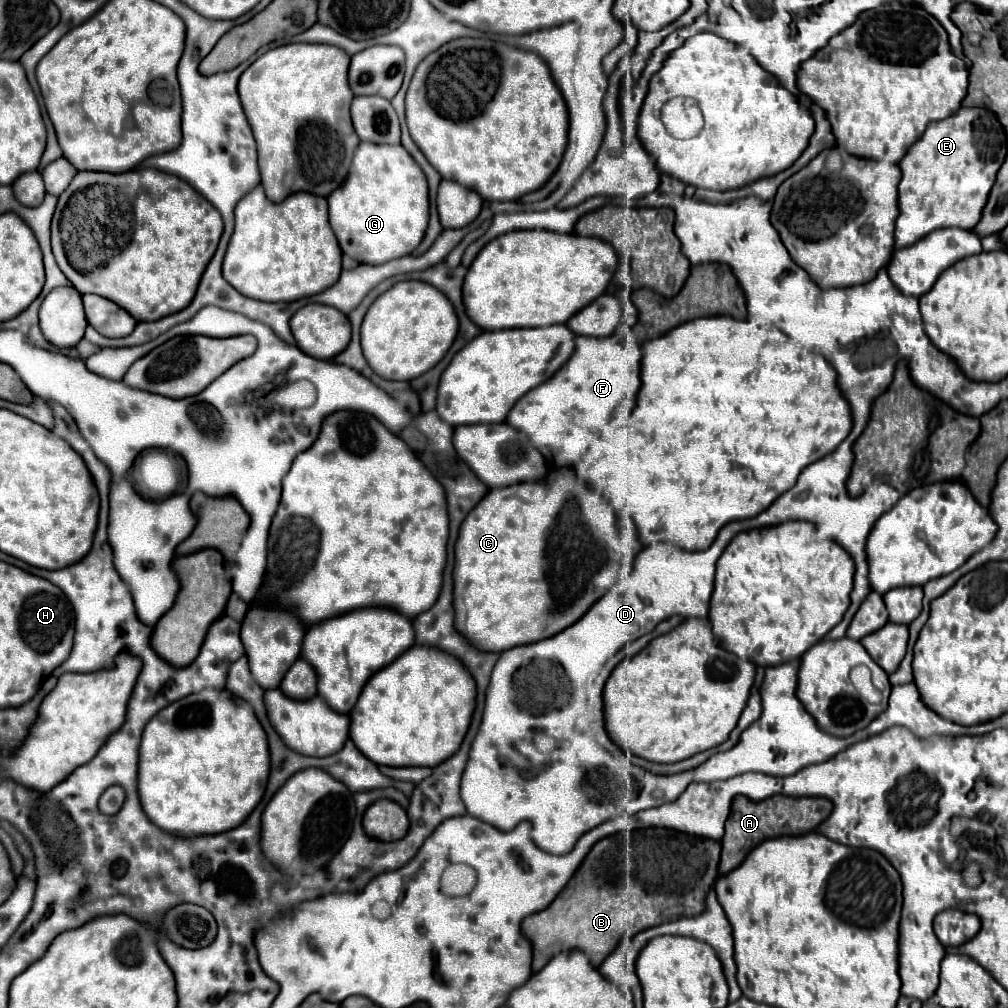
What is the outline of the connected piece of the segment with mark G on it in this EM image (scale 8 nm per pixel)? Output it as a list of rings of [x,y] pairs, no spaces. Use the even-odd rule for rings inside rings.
[[[361,142],[353,156],[353,164],[349,168],[349,176],[345,178],[345,184],[341,184],[337,192],[331,192],[327,202],[329,224],[339,240],[343,254],[361,264],[385,264],[385,260],[395,260],[411,254],[423,240],[429,222],[429,194],[425,174],[403,146]]]

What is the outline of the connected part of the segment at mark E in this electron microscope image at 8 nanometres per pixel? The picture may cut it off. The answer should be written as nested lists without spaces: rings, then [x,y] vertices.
[[[959,108],[957,114],[933,122],[927,126],[923,138],[919,138],[899,162],[899,216],[895,220],[895,250],[907,248],[939,228],[973,228],[979,222],[981,210],[987,202],[987,194],[995,182],[997,168],[1007,156],[1007,138],[997,122],[995,114],[987,108]]]

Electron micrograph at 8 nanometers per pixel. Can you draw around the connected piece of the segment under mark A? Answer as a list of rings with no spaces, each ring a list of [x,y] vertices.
[[[735,796],[731,802],[731,812],[725,822],[725,836],[721,840],[721,864],[719,876],[729,874],[737,868],[745,856],[763,840],[779,836],[803,836],[819,826],[829,814],[833,804],[827,798],[789,798],[789,796],[771,796],[761,802],[751,802],[745,796]]]

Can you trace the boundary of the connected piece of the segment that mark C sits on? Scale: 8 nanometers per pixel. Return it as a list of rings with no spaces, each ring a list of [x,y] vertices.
[[[563,468],[563,480],[545,478],[543,482],[489,490],[461,524],[455,542],[453,606],[457,608],[457,628],[483,652],[503,652],[559,634],[613,586],[621,566],[621,556],[615,550],[617,542],[615,512],[571,468]]]

